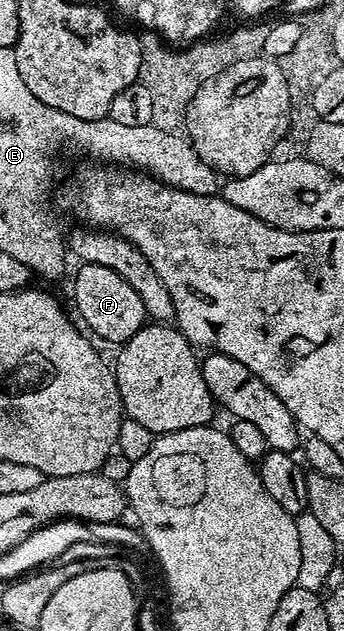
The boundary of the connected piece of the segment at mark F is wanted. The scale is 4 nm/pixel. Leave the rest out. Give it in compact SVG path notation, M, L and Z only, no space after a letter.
M80 264L77 269L76 277L72 280L72 300L76 303L77 312L75 315L84 319L83 327L93 337L96 335L108 344L123 346L146 323L142 298L138 298L137 292L127 282L122 282L122 278L118 278L110 266Z

